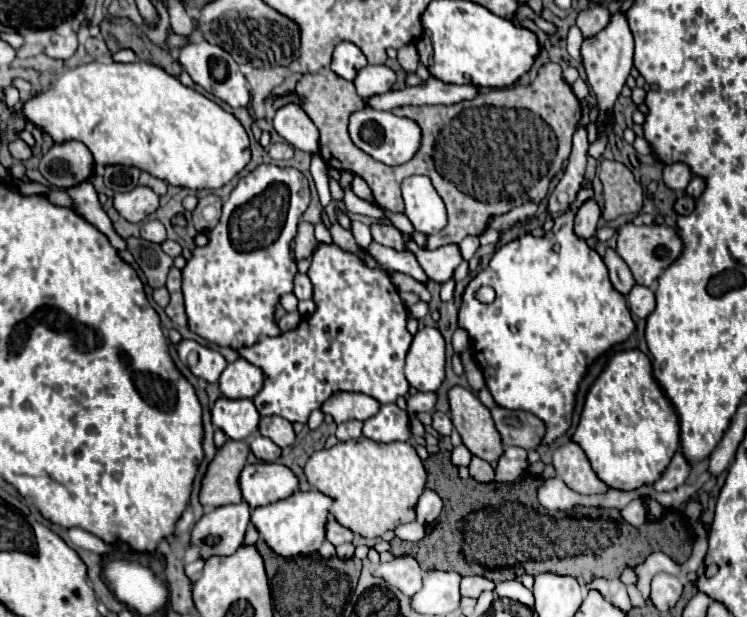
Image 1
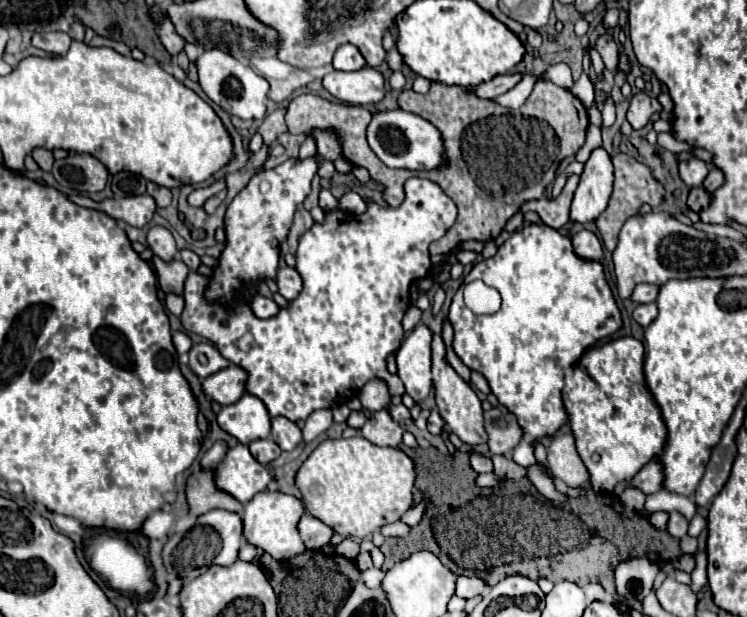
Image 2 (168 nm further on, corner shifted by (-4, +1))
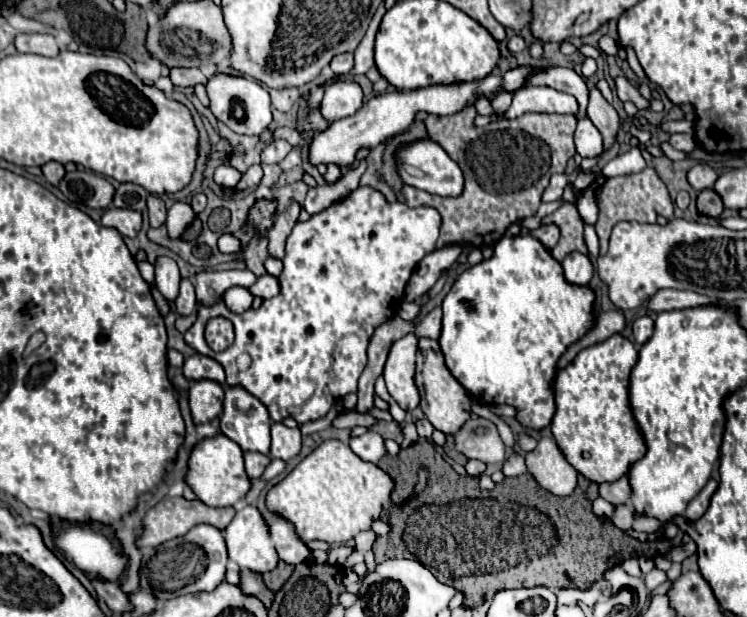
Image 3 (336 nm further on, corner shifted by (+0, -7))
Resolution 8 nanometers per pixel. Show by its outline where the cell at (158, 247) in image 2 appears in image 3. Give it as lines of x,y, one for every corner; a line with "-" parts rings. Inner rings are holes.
157,257
155,283
157,283
157,289
161,291
161,295
165,299
173,301
177,297
179,281
181,281
181,275
179,275
177,263
171,257

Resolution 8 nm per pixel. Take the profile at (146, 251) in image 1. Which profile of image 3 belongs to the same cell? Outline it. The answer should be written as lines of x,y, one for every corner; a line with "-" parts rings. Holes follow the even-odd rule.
181,279
181,289
175,299
175,309
179,315
191,315
195,309
195,297
193,297
193,283
189,279

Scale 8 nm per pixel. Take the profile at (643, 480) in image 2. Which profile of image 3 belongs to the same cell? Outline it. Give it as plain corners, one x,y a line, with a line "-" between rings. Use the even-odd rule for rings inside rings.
621,477
619,481
599,485
599,495
601,495
603,499
607,499
609,503
613,503
613,505
629,503
629,495
631,495
629,477

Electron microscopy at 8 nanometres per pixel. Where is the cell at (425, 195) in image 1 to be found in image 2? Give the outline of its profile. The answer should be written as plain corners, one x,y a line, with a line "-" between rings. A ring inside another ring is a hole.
413,177
413,179
408,179
404,186
405,190
405,201
399,205
399,207
381,207
377,205
375,201
371,199
365,199
367,203
367,211
363,215
349,215
347,211
343,209
331,209
325,213
325,219
323,223
313,223
313,227
309,231
305,231
301,237
299,237
299,247
297,247
297,253
295,253
295,269
297,273
301,273
301,281
303,281
303,289
301,293
289,301
289,305
285,309
279,309
279,313
275,317
269,317
269,319
259,319
255,317
255,313
251,311
249,303
243,299
243,295
235,293
233,301
229,303
209,303
205,299
205,291
209,289
209,279
205,275
199,275
199,273
189,273
189,279
185,281
185,309
183,309
183,315
181,315
181,323
183,327
189,331
189,333
197,333
209,341
215,343
215,347
219,347
221,355
225,359
229,359
233,365
239,365
241,369
247,371
247,383
245,383
245,389
259,397
265,405
267,405
267,411
277,417
277,415
283,415
287,417
289,421
299,421
299,419
307,419
313,411
317,409
329,409
337,403
343,403
351,397
355,397
361,387
369,381
369,379
385,379
389,383
389,391
391,395
403,395
405,393
405,387
401,387
401,381
397,377
393,377
389,371
387,371
387,357
391,353
397,351
397,347
401,345
401,339
403,339
403,327
401,327
401,319
405,315
405,309
409,307
409,289
411,289
411,283
415,279
423,279
429,275
431,271
431,261
429,261
429,245
435,241
435,239
441,239
447,229
455,223
455,217
457,217
457,207
455,203
441,191
441,187
437,187
437,183
429,181
429,179
421,179
421,177
-
245,333
251,333
255,337
255,345
251,347
249,353
241,351
237,341
245,335

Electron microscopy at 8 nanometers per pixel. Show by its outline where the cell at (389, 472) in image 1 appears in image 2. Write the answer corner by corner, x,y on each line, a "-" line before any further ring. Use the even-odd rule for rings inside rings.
361,435
351,439
325,439
299,467
295,477
295,487
303,495
301,501
305,505
307,515
323,521
339,535
359,539
371,535
381,525
399,521
399,517
413,503
413,483
415,483
415,467
413,461
403,451
393,447
377,447

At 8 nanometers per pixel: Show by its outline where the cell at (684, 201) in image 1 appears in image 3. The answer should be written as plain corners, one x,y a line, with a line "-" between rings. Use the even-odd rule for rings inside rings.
705,189
697,195
697,211
707,217
719,217
723,213
723,201
713,189

